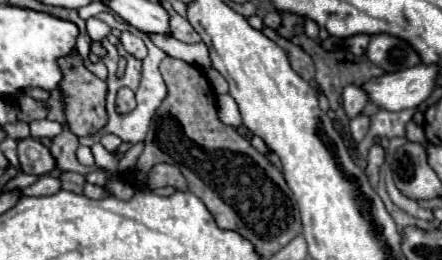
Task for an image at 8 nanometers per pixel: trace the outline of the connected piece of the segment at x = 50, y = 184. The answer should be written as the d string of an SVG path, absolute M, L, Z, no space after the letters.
M41 176L33 186L23 188L23 196L49 196L61 190L61 180L55 176Z

